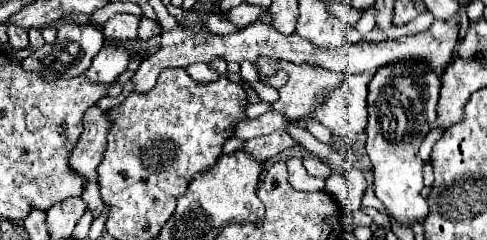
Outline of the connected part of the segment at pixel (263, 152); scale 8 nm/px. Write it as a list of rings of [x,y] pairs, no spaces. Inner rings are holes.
[[[277,131],[277,133],[271,133],[271,135],[265,135],[265,137],[257,137],[257,139],[249,139],[243,147],[243,151],[251,153],[253,157],[261,159],[261,161],[267,161],[275,155],[279,155],[281,151],[285,149],[291,149],[299,145],[299,141],[295,141],[287,131]]]

